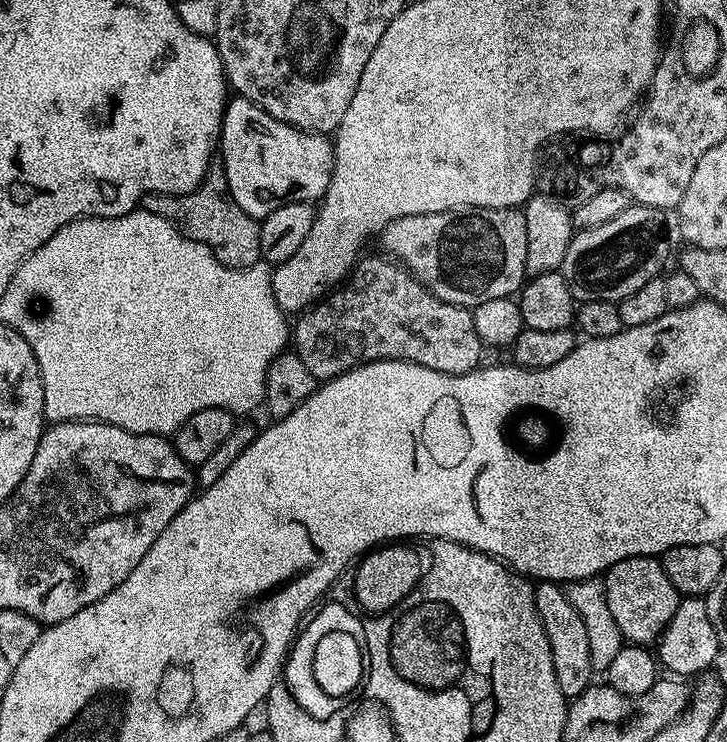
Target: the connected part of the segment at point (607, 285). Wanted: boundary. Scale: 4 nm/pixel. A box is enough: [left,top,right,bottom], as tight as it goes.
[562,204,668,302]

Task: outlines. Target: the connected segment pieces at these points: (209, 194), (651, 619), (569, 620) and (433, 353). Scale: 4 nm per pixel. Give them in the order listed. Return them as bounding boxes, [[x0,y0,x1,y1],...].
[[142,158,261,268],[602,556,682,646],[534,582,594,698],[294,255,482,382]]

